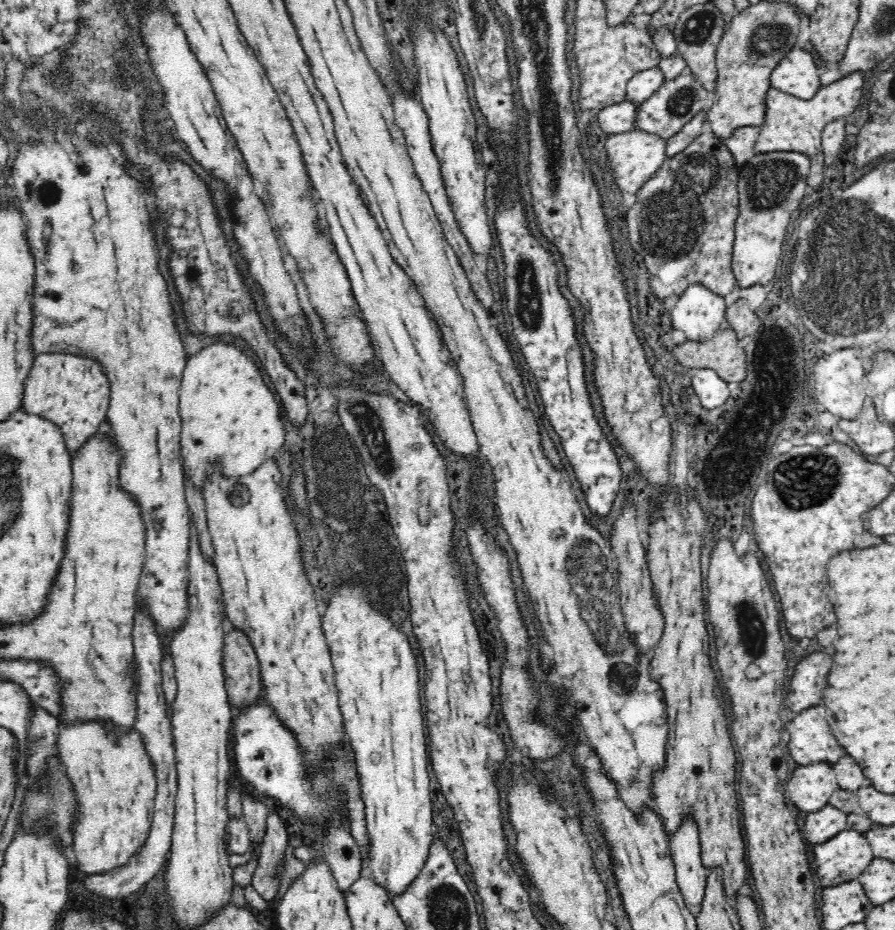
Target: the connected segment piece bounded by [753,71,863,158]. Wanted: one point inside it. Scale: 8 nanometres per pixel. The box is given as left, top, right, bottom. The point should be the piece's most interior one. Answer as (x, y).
(790, 124)

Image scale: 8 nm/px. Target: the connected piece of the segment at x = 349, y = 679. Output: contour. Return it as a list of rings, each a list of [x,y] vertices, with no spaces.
[[[344,584],[339,587],[322,611],[324,638],[334,667],[335,688],[348,747],[356,761],[360,797],[364,803],[366,831],[370,839],[368,858],[363,860],[363,874],[382,887],[390,898],[399,897],[422,872],[434,838],[430,812],[430,786],[426,736],[424,736],[424,704],[420,697],[418,664],[406,636],[378,610],[370,607],[364,588]]]

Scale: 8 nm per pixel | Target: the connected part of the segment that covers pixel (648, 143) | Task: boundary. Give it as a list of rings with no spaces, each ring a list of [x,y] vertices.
[[[634,128],[622,134],[607,136],[603,147],[606,150],[606,164],[610,167],[614,183],[622,194],[636,194],[654,172],[662,166],[664,158],[666,158],[664,155],[666,141],[664,139]]]

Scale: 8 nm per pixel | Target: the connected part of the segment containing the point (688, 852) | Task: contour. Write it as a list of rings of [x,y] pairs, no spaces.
[[[693,820],[680,825],[669,840],[671,857],[675,866],[675,877],[684,904],[693,911],[701,906],[708,870],[704,869],[700,859],[700,839]]]

